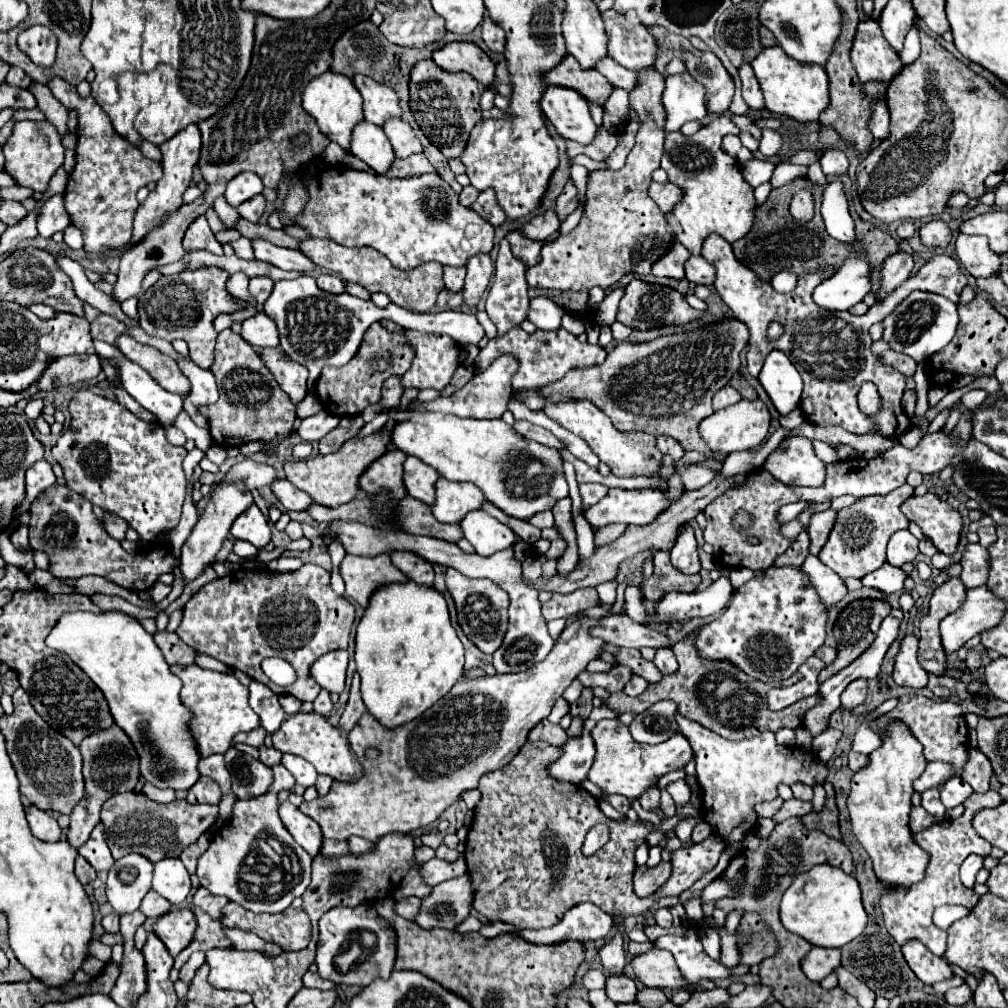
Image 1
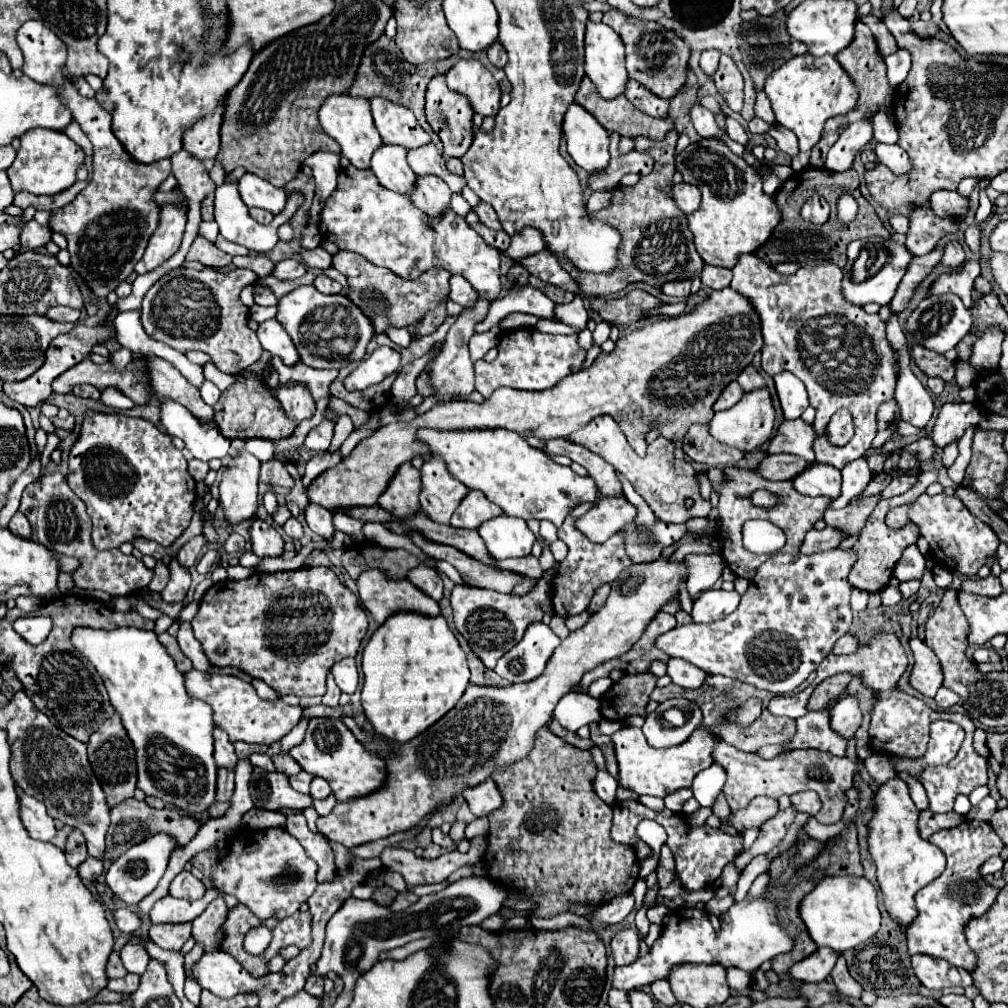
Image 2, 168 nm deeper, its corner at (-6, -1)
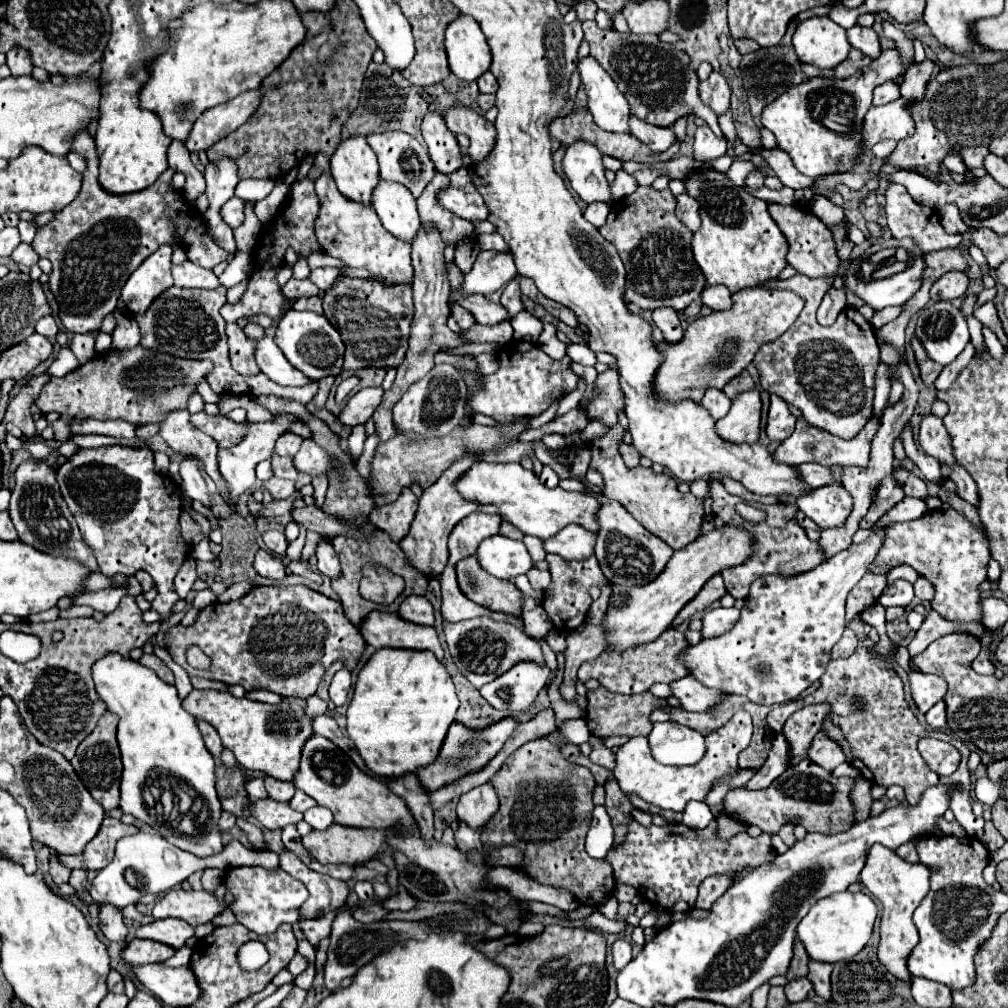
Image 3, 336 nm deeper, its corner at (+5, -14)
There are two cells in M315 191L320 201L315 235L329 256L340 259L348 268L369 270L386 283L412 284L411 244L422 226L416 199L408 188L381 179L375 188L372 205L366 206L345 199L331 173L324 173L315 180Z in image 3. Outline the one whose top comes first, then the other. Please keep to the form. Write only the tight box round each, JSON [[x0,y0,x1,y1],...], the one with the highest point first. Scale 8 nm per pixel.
[[315,173,412,284],[372,180,421,245]]

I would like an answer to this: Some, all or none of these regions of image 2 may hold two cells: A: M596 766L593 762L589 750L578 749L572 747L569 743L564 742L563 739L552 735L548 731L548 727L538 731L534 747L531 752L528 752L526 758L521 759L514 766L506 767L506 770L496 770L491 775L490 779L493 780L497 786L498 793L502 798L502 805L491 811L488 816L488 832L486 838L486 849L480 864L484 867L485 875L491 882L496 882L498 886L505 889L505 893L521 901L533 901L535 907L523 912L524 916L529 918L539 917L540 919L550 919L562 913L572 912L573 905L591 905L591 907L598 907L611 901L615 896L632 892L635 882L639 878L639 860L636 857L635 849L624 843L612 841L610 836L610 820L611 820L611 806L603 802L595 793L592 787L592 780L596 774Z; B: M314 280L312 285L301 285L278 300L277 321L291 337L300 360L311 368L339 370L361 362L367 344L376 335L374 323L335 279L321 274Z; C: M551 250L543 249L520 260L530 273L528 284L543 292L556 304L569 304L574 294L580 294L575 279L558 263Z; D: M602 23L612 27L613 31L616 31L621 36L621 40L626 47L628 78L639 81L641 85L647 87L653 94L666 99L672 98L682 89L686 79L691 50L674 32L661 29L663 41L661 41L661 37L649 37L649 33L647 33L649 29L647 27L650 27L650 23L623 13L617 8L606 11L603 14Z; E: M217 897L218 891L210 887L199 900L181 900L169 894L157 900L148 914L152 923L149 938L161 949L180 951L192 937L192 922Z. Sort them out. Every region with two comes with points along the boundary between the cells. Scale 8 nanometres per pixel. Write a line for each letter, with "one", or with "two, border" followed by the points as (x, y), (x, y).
A: one
B: two, border (312, 285), (325, 294), (344, 292)
C: two, border (531, 276), (534, 275), (560, 286), (573, 294)
D: one
E: two, border (191, 922), (171, 923), (152, 924)

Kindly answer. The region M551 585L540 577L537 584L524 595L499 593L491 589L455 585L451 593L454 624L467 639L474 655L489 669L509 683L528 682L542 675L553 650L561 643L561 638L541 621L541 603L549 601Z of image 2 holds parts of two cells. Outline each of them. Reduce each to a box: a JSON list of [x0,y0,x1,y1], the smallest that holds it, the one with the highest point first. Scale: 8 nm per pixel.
[[450,577,551,669],[494,621,561,684]]

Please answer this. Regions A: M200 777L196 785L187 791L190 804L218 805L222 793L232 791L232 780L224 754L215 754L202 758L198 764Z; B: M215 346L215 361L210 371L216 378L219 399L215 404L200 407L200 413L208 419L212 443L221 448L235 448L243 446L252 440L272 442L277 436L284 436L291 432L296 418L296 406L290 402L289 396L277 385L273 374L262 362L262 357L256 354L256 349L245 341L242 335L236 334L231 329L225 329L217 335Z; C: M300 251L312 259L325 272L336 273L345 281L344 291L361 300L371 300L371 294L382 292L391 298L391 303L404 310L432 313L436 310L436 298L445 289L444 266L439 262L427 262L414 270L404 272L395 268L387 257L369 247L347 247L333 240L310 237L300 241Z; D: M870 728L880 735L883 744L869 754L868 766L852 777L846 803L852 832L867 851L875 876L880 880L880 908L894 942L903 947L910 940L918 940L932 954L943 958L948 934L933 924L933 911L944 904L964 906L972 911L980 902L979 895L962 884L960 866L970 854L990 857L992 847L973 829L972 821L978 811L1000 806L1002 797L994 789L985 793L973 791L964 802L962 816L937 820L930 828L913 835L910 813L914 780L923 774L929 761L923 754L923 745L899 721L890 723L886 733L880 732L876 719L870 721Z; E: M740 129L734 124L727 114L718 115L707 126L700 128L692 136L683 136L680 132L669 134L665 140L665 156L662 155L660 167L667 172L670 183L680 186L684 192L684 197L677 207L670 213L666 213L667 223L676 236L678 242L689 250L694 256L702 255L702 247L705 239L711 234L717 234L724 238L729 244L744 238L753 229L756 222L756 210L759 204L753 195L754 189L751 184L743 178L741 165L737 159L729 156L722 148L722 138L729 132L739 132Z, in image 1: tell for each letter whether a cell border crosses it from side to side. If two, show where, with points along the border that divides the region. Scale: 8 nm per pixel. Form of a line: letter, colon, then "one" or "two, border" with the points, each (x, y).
A: two, border (200, 777), (210, 777), (222, 792)
B: one
C: two, border (345, 282), (359, 283), (371, 293)
D: two, border (914, 835), (914, 840), (929, 857), (924, 876), (907, 888), (882, 888)
E: one

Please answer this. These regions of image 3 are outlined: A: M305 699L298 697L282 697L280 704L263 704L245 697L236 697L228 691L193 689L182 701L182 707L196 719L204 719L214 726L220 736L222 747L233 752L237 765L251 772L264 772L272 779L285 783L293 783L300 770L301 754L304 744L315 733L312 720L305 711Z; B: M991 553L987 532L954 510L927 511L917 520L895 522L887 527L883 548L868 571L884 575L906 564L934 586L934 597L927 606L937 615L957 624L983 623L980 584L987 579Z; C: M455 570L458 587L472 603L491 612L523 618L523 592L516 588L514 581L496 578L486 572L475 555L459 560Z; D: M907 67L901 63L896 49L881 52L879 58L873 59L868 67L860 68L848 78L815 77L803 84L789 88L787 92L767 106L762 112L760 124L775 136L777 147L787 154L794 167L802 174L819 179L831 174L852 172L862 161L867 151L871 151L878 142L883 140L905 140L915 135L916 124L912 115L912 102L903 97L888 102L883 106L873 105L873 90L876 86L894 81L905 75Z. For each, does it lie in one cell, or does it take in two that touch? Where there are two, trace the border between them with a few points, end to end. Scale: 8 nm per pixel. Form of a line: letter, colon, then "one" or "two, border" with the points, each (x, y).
A: one
B: one
C: one
D: two, border (872, 104), (865, 112), (861, 130), (862, 148), (866, 151)

